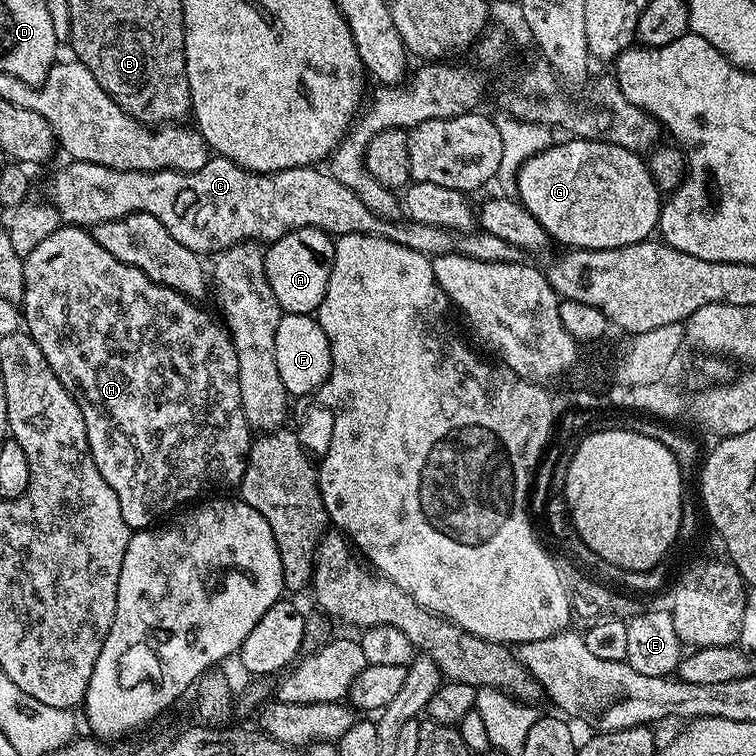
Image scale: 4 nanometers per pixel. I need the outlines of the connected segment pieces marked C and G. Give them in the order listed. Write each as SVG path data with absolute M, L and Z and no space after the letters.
M213 155L202 170L193 172L122 172L94 162L72 160L53 174L48 196L61 221L68 226L95 226L123 220L135 212L150 214L158 218L186 250L201 258L207 257L207 252L215 254L244 240L271 242L294 230L317 228L333 238L346 234L386 238L429 258L456 252L478 262L519 264L522 260L518 246L510 246L510 242L502 242L502 238L494 238L494 234L479 230L451 232L407 218L384 220L374 214L350 186L342 186L338 178L316 166L273 173L251 172L224 156Z
M571 138L565 144L553 143L530 158L516 175L516 191L520 203L542 224L549 241L556 240L565 249L589 248L610 250L630 246L649 239L660 223L662 194L650 178L645 157L617 144L595 138Z

